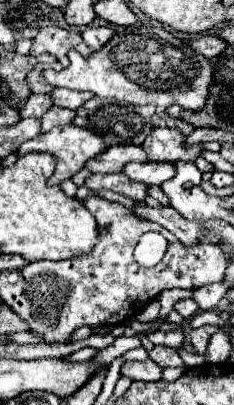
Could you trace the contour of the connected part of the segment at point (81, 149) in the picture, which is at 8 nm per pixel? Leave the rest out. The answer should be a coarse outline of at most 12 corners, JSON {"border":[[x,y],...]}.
{"border":[[53,128],[19,148],[49,152],[61,184],[109,146],[91,130]]}

